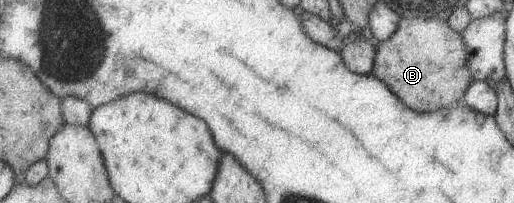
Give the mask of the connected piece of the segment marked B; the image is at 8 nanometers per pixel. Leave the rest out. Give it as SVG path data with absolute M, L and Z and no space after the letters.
M400 17L392 36L376 44L371 73L410 110L434 112L460 103L472 82L466 59L462 36L445 20Z

